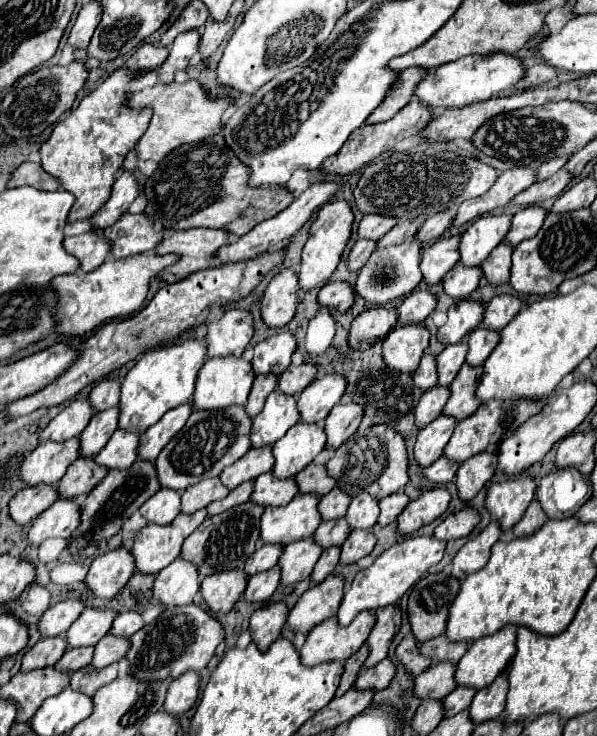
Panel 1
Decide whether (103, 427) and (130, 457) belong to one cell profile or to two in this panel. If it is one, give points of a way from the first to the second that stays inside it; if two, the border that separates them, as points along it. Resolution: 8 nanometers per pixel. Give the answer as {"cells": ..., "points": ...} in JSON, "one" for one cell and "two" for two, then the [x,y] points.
{"cells":"two","points":[[93,458],[94,455],[97,455],[104,448],[104,445],[108,443],[110,437],[112,437],[114,431],[116,431],[117,428]]}

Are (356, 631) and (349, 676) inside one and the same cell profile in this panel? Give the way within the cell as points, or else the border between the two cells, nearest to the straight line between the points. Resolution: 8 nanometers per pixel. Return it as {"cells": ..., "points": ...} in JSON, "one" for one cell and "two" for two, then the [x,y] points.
{"cells":"two","points":[[343,664],[350,657],[352,657],[352,655],[356,653],[356,651],[359,651],[365,644]]}

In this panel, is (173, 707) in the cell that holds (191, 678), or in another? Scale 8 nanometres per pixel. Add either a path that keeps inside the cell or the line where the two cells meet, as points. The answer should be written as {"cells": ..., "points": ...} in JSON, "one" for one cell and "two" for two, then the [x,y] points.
{"cells":"one","points":[[176,694]]}

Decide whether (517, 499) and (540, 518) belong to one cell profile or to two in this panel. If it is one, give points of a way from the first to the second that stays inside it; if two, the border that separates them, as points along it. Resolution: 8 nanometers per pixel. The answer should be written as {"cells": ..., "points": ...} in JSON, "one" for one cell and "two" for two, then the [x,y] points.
{"cells":"two","points":[[512,530],[514,525],[522,519],[526,509],[535,498]]}

